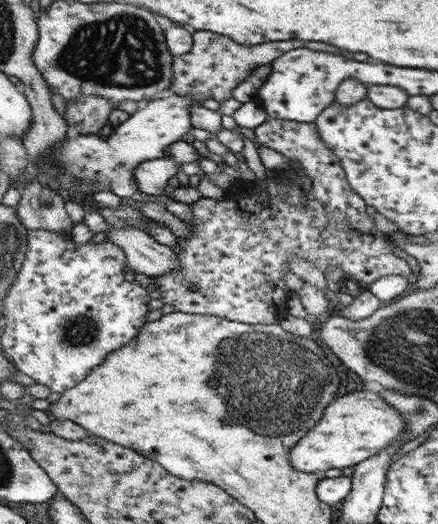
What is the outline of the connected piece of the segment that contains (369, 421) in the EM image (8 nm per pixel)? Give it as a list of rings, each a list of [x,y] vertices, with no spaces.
[[[371,391],[354,392],[338,398],[324,410],[324,418],[309,430],[291,451],[291,463],[296,470],[324,473],[330,468],[356,466],[391,446],[407,432],[407,420],[390,406],[380,394]]]

